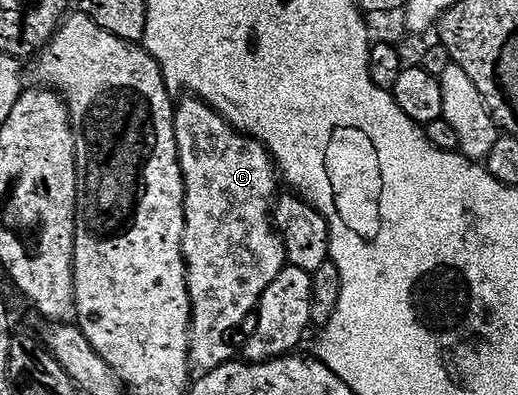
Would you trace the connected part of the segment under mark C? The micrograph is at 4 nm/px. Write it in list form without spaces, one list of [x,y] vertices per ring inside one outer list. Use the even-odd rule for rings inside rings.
[[[187,97],[187,100],[182,104],[181,102],[177,107],[177,126],[183,130],[183,135],[187,138],[190,145],[189,154],[184,154],[183,168],[185,177],[185,209],[184,217],[187,220],[186,234],[189,236],[189,244],[186,246],[185,254],[190,263],[189,267],[189,290],[191,297],[191,339],[190,339],[190,355],[191,362],[196,370],[206,373],[208,371],[215,371],[224,364],[232,362],[235,355],[231,347],[229,337],[233,331],[237,330],[247,319],[256,312],[261,297],[265,293],[267,286],[274,281],[278,274],[284,269],[287,263],[287,252],[283,249],[283,240],[280,232],[275,227],[279,227],[283,221],[283,205],[284,198],[277,193],[279,187],[278,183],[283,179],[282,174],[277,173],[279,170],[276,160],[271,156],[271,152],[267,148],[267,139],[263,136],[255,135],[254,131],[248,130],[224,120],[223,116],[212,111],[206,103],[194,98]]]

